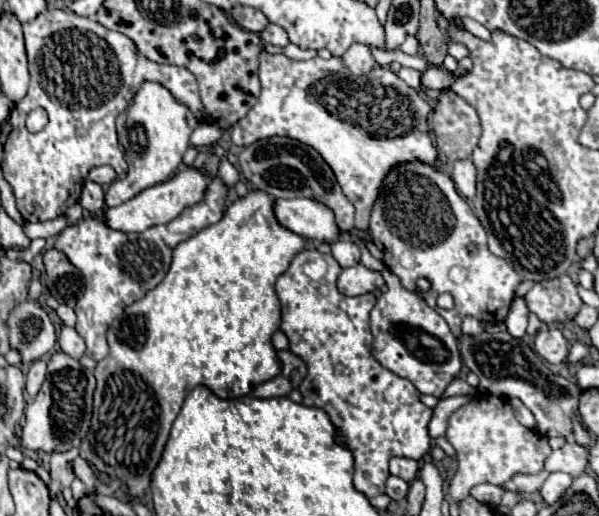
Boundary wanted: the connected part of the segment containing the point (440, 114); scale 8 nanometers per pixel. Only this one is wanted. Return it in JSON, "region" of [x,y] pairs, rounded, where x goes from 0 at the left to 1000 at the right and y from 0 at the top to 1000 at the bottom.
{"region":[[[755,174],[741,178],[715,236],[731,291],[751,310],[781,306],[805,260],[795,213]]]}

